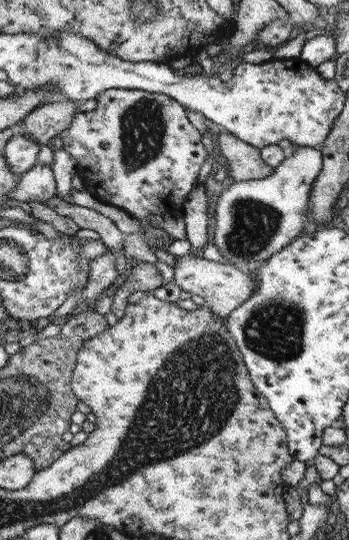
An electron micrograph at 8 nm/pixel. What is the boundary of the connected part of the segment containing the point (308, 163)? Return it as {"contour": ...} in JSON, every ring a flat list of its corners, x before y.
{"contour":[[302,146,284,159,272,176,226,184,220,195,214,197,214,242,222,256,228,258,230,264,245,268,252,260,267,260,309,229,307,214,312,183,318,178,322,165,320,148]]}

